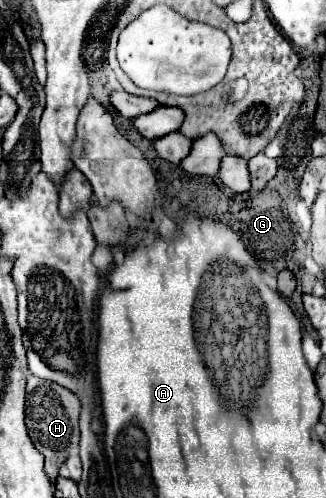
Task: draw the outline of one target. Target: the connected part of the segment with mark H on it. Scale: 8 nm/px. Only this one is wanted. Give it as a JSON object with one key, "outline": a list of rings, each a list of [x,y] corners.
{"outline":[[[28,376],[26,386],[26,428],[36,450],[44,456],[44,472],[48,478],[56,478],[60,466],[68,460],[70,452],[78,446],[80,430],[78,430],[78,414],[80,414],[80,400],[74,392],[64,386],[50,386],[36,376]]]}

